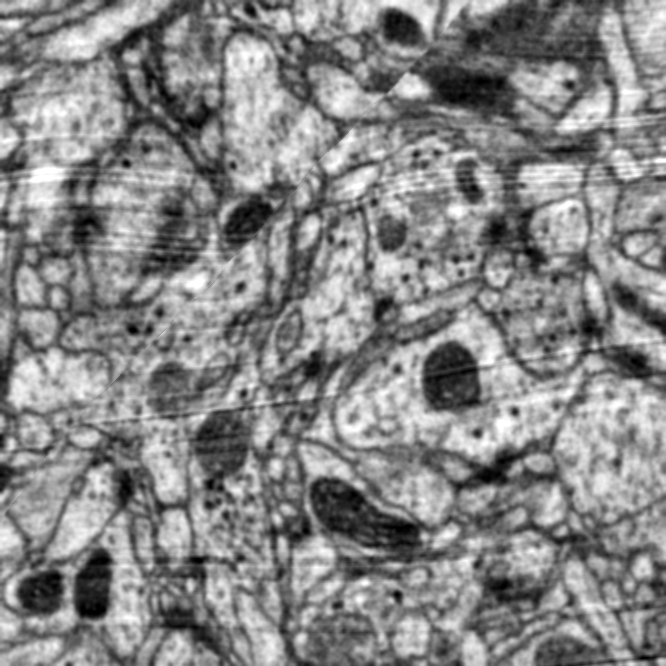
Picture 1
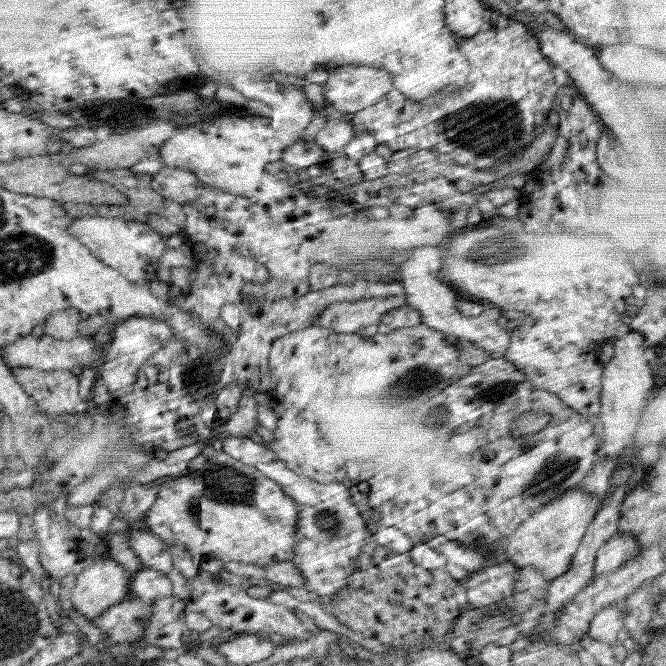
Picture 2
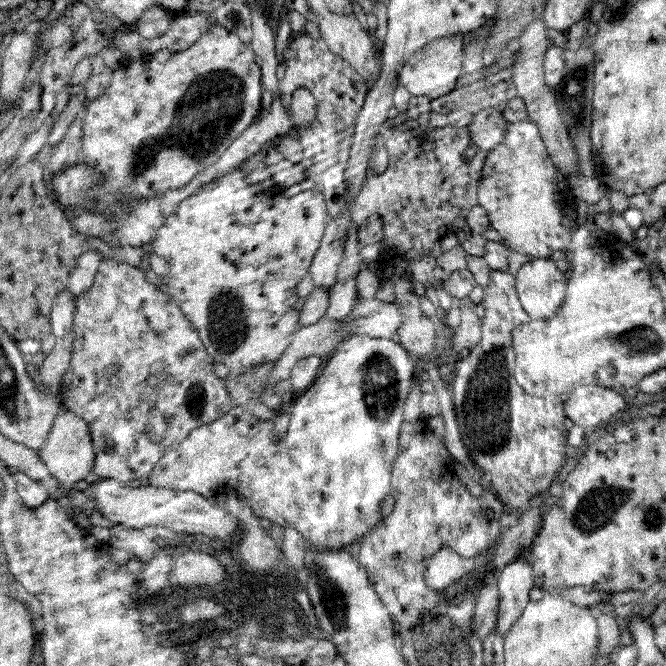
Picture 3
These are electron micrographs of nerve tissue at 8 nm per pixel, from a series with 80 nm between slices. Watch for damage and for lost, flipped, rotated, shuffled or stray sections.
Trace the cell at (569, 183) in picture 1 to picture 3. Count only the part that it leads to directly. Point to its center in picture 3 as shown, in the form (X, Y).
(66, 449)

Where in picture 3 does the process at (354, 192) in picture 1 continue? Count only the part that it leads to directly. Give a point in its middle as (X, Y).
(375, 319)

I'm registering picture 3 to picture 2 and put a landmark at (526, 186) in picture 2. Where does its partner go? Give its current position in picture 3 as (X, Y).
(440, 438)

